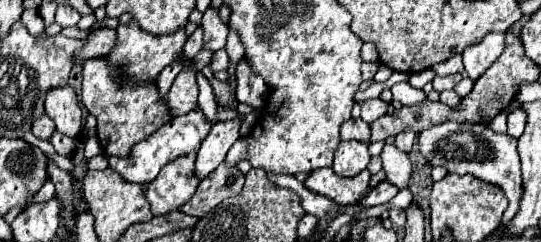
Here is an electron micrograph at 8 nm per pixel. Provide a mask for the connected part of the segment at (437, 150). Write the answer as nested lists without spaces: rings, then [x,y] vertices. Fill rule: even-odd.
[[[445,121],[443,125],[435,125],[427,131],[421,131],[417,137],[417,147],[421,155],[433,163],[445,167],[449,173],[457,175],[473,175],[481,181],[501,185],[505,197],[509,201],[507,211],[503,213],[503,225],[507,225],[517,213],[517,201],[521,197],[521,169],[517,157],[517,139],[511,135],[499,135],[483,125],[459,125],[455,121]]]

